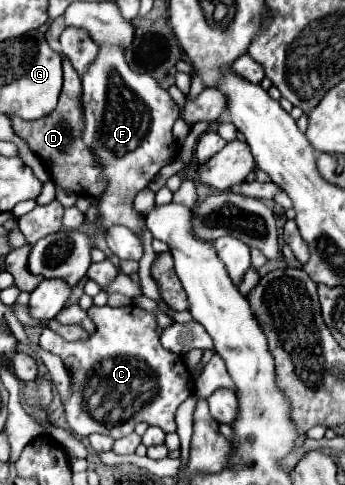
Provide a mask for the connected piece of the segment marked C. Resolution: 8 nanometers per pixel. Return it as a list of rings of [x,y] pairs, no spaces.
[[[101,306],[89,310],[91,320],[97,326],[97,332],[89,336],[85,342],[65,342],[59,334],[46,327],[40,338],[39,346],[51,354],[57,354],[71,378],[71,396],[65,402],[65,418],[69,428],[79,436],[89,436],[93,432],[107,434],[115,440],[131,434],[139,422],[147,422],[149,426],[159,426],[165,432],[175,432],[175,410],[177,406],[195,392],[193,378],[181,356],[167,352],[157,336],[157,318],[153,312],[145,312],[143,308],[129,306]]]

